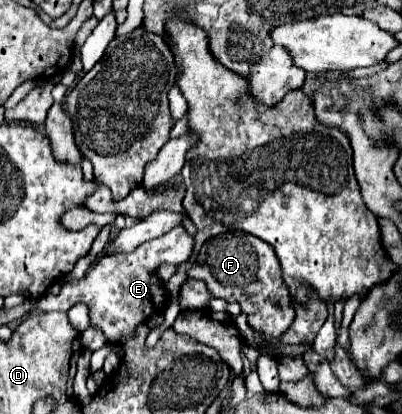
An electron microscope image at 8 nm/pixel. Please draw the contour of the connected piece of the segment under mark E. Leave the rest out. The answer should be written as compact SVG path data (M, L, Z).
M175 227L157 239L145 241L137 251L129 255L101 257L81 279L75 279L69 273L67 277L63 277L61 293L43 295L37 307L41 311L69 311L73 305L85 303L89 307L89 321L103 333L105 343L121 345L127 337L133 335L137 325L147 323L151 315L167 309L167 289L159 279L157 269L163 263L181 265L189 261L191 253L193 237L189 237L183 227Z

